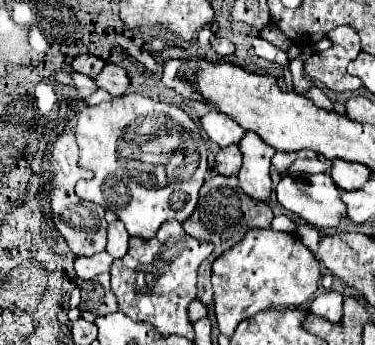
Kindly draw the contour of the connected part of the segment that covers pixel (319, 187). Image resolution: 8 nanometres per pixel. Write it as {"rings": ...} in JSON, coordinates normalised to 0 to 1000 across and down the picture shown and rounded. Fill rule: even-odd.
{"rings":[[[781,499],[760,504],[749,528],[739,533],[739,580],[792,626],[803,626],[813,643],[845,655],[845,661],[893,661],[909,638],[925,632],[925,597],[909,580],[909,545],[883,522],[877,504],[813,504],[813,499]]]}

